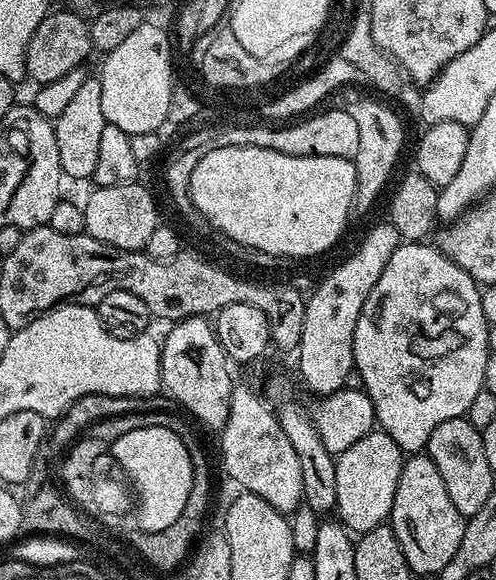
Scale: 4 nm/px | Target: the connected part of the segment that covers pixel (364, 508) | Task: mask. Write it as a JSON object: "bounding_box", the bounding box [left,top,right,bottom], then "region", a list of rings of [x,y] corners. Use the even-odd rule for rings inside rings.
{"bounding_box":[335,430,406,534],"region":[[[374,430],[366,438],[358,438],[350,450],[336,456],[338,498],[335,511],[340,522],[352,534],[363,534],[385,523],[392,515],[394,494],[402,474],[406,456],[383,430]],[[340,512],[340,513],[339,513]]]}

